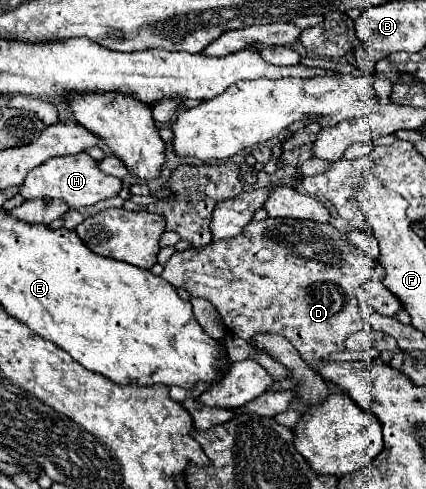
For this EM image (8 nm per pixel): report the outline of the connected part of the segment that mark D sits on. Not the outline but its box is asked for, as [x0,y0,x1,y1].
[162,217,372,367]

